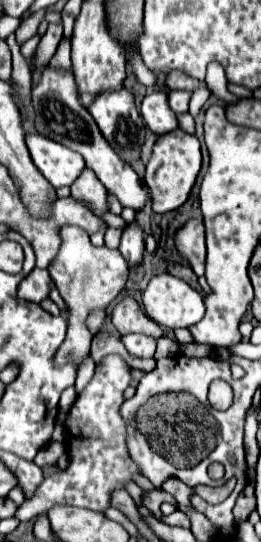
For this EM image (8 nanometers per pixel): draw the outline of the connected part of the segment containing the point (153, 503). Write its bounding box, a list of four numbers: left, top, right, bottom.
[143,492,169,516]

